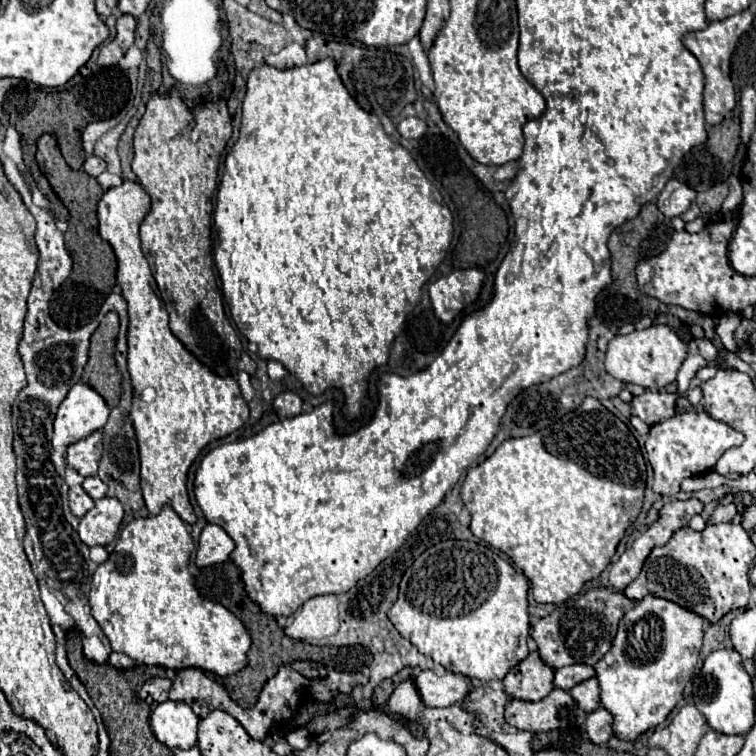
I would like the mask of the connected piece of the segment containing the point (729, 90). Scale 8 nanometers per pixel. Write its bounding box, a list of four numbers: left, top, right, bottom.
[684,10,754,124]

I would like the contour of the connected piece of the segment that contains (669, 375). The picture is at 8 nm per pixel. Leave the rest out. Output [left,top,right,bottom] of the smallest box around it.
[606,326,686,390]

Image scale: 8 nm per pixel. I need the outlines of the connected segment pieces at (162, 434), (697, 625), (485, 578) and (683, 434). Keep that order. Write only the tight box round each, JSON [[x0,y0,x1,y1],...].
[[98,180,248,524],[594,596,704,742],[388,540,530,682],[646,410,744,496]]

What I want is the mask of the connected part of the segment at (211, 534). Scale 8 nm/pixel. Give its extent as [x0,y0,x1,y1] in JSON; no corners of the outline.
[196,524,234,566]

